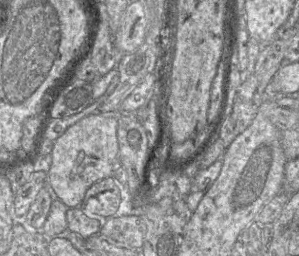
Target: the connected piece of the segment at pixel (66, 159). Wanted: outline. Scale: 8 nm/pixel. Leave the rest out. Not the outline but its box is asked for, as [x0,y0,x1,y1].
[47,113,119,208]

